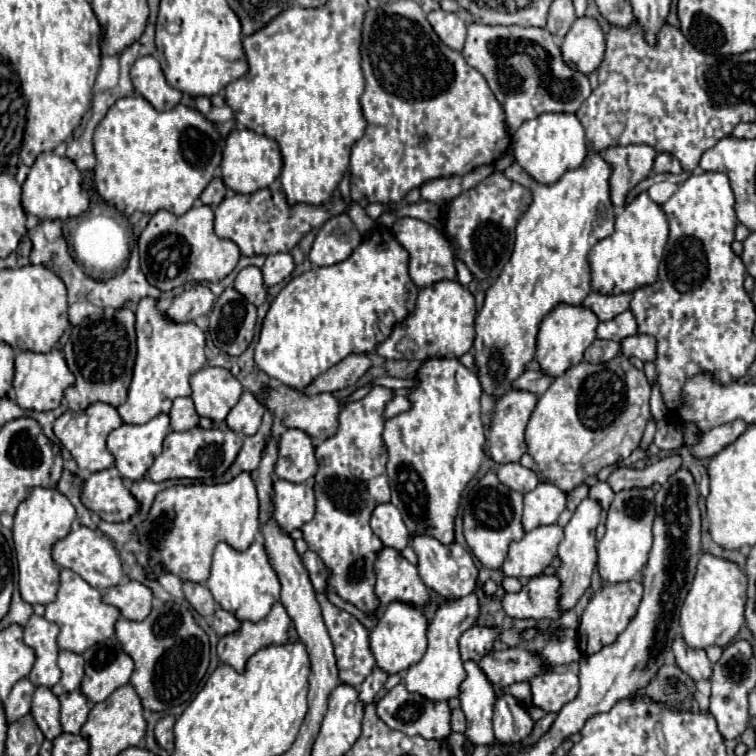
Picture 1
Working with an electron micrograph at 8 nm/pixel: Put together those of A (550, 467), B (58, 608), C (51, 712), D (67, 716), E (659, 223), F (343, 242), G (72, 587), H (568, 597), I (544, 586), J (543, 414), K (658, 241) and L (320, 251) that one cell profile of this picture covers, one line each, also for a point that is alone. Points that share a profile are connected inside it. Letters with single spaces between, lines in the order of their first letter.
A J
B G
C
D
E K
F L
H
I

